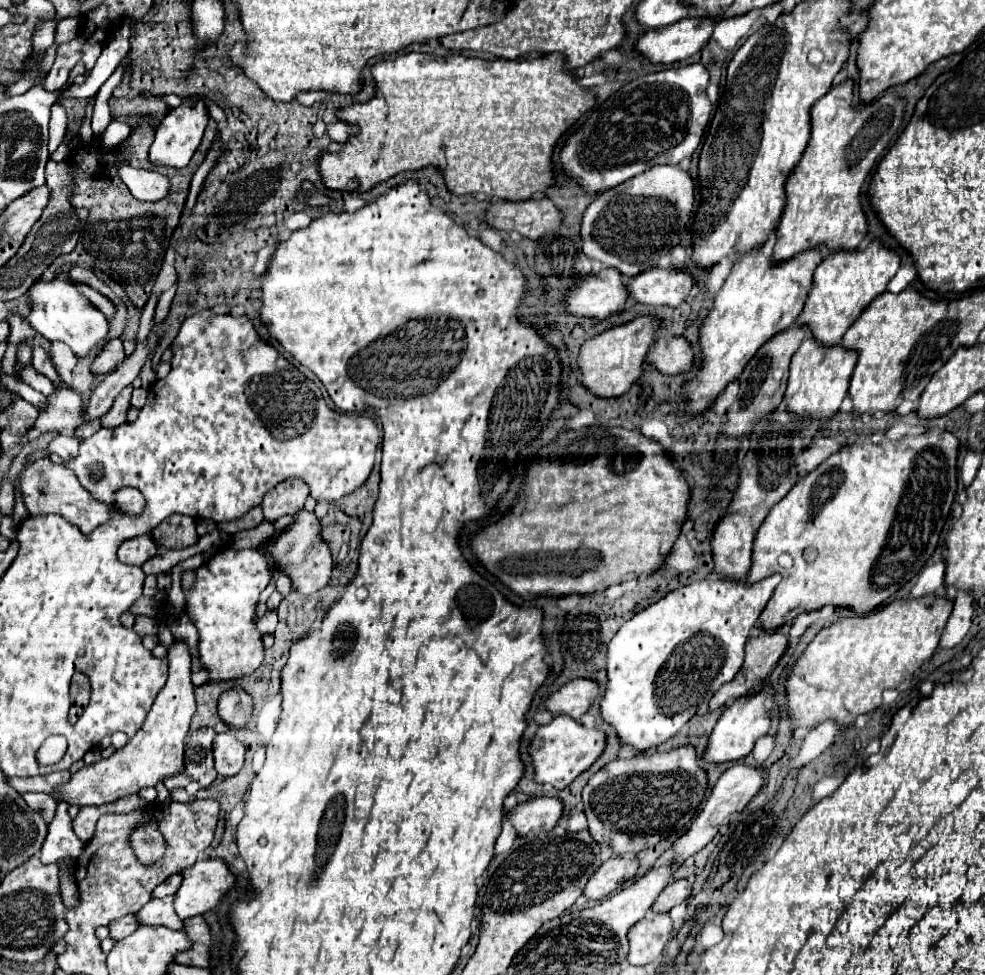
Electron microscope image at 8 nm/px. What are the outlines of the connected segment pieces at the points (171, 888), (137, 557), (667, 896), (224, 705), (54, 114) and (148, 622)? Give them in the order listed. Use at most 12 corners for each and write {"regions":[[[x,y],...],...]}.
{"regions":[[[179,874],[169,876],[153,890],[153,898],[165,898],[177,892]],[[149,534],[125,540],[119,560],[141,566],[155,554],[157,546]],[[687,880],[669,884],[653,912],[669,912],[687,900],[691,884]],[[243,690],[219,698],[219,718],[233,728],[251,720],[253,700]],[[59,102],[51,108],[49,152],[63,142],[67,132],[65,108]],[[137,616],[133,630],[139,636],[155,636],[157,622]]]}

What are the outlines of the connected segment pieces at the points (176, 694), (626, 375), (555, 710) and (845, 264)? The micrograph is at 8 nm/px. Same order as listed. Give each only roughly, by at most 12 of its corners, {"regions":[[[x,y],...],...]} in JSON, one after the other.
{"regions":[[[169,648],[169,680],[143,728],[51,796],[99,806],[183,770],[195,714],[191,654]],[[641,316],[587,338],[579,384],[617,398],[639,380],[659,320]],[[575,678],[549,694],[553,716],[579,720],[597,696],[595,680]],[[871,240],[827,256],[797,318],[835,346],[885,292],[899,256]]]}

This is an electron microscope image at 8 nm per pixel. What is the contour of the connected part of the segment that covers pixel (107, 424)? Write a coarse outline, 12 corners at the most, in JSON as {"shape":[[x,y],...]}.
{"shape":[[127,386],[101,418],[103,428],[125,424],[133,386]]}

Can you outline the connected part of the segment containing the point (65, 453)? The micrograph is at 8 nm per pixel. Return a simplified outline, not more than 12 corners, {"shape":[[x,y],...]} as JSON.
{"shape":[[57,434],[49,442],[49,452],[65,462],[77,456],[79,440]]}

